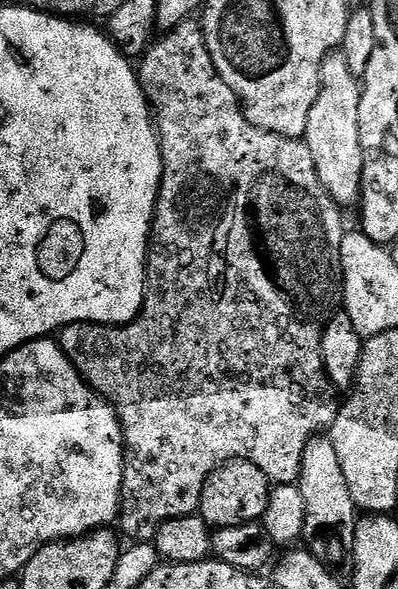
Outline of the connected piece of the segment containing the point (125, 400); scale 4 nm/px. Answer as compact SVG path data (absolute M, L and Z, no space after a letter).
M194 18L186 19L184 23L177 25L172 31L160 34L158 37L160 39L157 40L158 38L156 38L148 46L137 63L139 84L145 93L147 103L151 107L155 136L159 139L159 152L161 153L161 161L163 162L163 176L161 177L161 185L159 186L159 196L155 202L155 218L151 221L151 237L147 245L147 286L143 293L143 308L141 308L139 316L132 323L124 323L122 327L74 323L73 325L64 327L57 335L59 348L66 353L67 359L75 366L79 376L84 379L92 391L96 391L99 395L103 396L114 407L115 416L119 419L119 424L123 430L123 493L119 501L117 527L124 536L127 534L131 538L131 541L135 543L152 542L157 533L157 529L161 529L161 525L165 525L167 519L177 519L186 515L196 514L199 510L199 498L201 497L201 489L205 485L205 481L222 463L230 463L232 459L244 459L253 465L257 465L257 469L261 469L261 473L265 473L265 477L272 484L298 484L299 474L301 473L301 457L305 453L305 445L309 445L309 441L316 438L322 432L319 431L322 427L323 430L330 428L331 422L335 420L337 410L337 399L335 403L336 392L333 390L333 386L330 380L327 379L327 375L323 369L321 339L323 329L333 314L331 302L334 299L336 302L337 299L339 246L341 245L345 232L343 219L339 216L341 214L341 208L338 203L334 203L331 200L326 189L319 183L317 169L313 165L313 155L309 153L307 144L303 139L286 139L280 135L270 135L268 131L259 131L243 116L239 98L233 93L233 89L229 89L229 85L225 85L225 81L219 76L217 69L213 65L213 61L209 57L209 51L205 45L205 37L203 36L202 22L196 21Z

